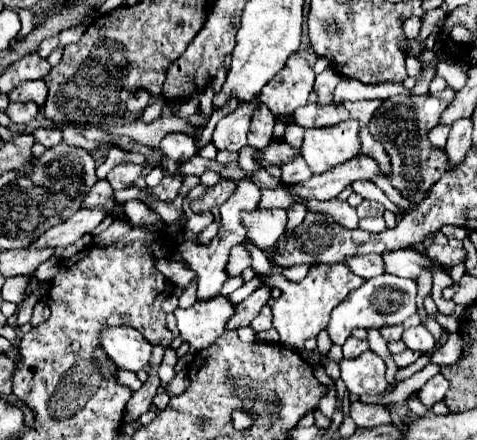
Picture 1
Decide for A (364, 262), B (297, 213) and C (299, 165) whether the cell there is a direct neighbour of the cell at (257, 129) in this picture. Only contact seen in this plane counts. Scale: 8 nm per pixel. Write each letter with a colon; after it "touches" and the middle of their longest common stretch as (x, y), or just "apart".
A: apart
B: apart
C: apart

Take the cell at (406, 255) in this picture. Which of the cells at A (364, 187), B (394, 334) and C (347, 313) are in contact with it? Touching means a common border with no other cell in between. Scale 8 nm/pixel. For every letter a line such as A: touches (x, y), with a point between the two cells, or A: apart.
A: apart
B: apart
C: touches (399, 276)

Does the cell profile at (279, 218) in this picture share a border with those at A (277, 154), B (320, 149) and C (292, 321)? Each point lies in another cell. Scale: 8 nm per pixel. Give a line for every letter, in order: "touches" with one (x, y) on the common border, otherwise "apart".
A: apart
B: apart
C: touches (257, 247)

